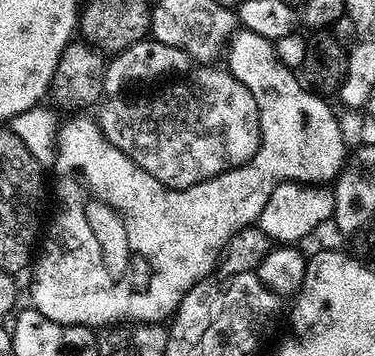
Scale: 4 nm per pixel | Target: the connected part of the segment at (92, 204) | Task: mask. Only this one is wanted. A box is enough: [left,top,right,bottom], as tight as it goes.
[29,30,347,329]

